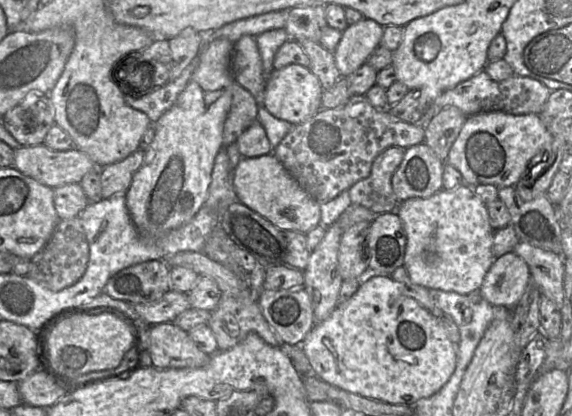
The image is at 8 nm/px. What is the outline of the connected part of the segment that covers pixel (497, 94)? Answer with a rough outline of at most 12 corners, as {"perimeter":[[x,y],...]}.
{"perimeter":[[482,70],[435,101],[466,116],[540,114],[551,90],[514,75]]}

